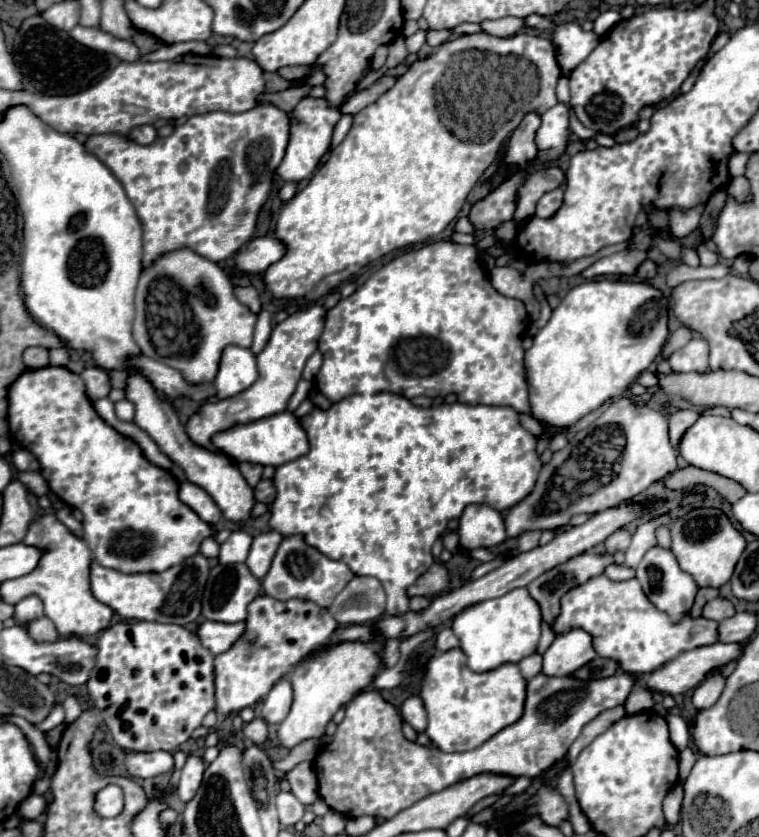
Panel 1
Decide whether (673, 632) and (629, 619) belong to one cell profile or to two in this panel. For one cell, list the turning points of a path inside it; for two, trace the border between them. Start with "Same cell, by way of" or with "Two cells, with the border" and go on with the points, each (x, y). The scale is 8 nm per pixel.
Same cell, by way of (651, 629)

